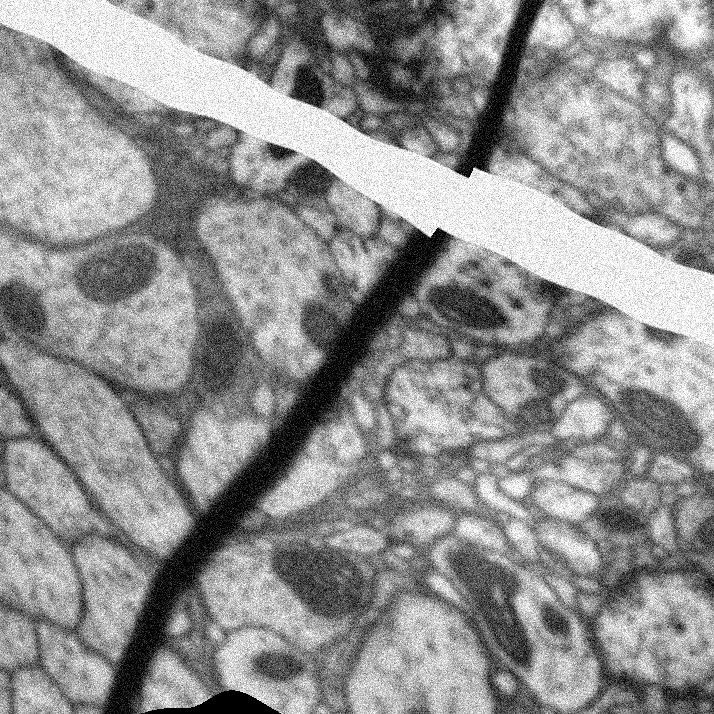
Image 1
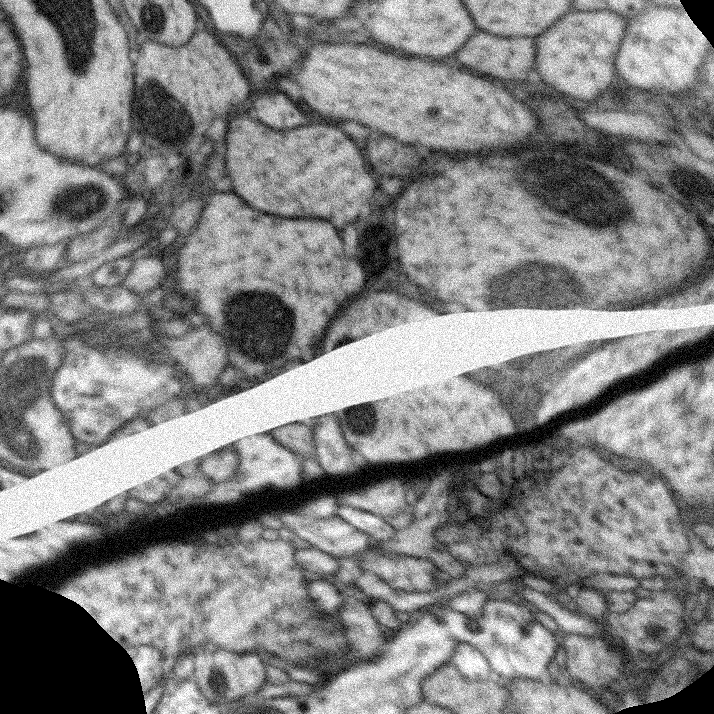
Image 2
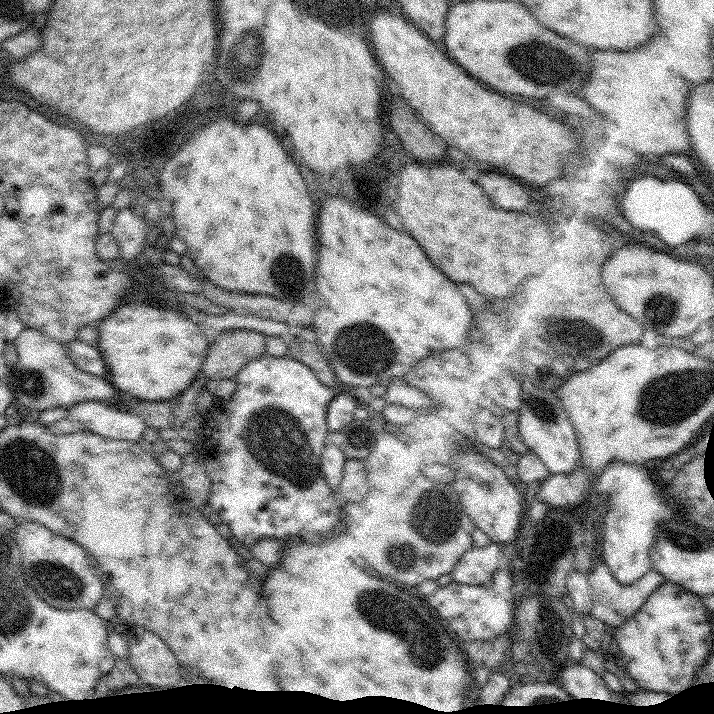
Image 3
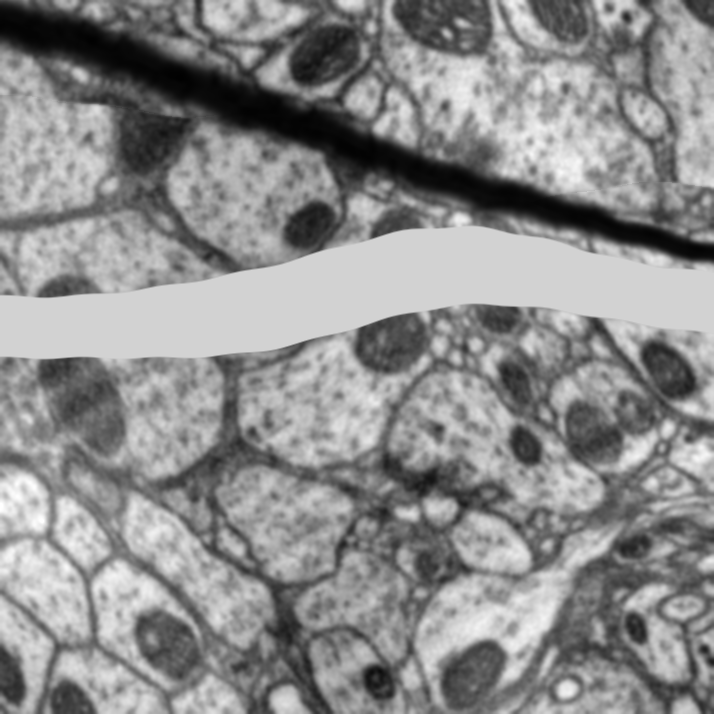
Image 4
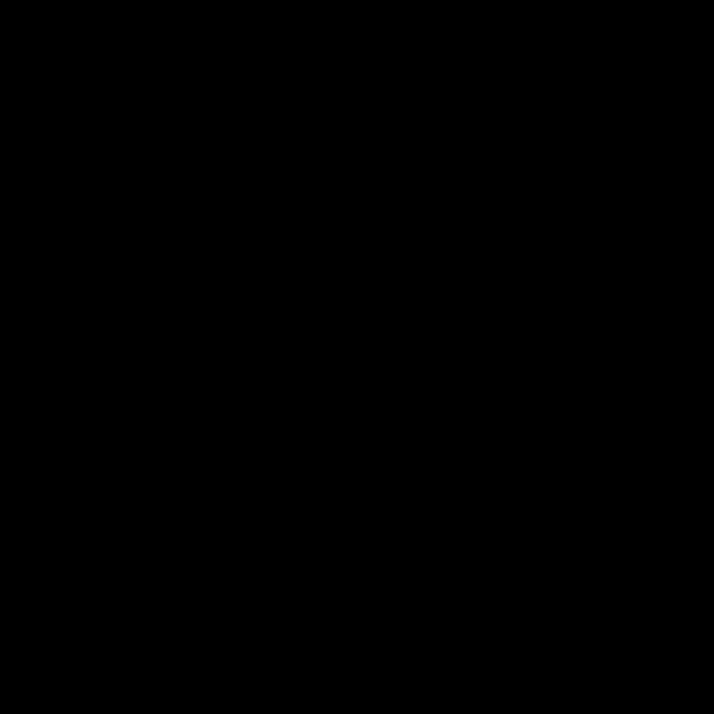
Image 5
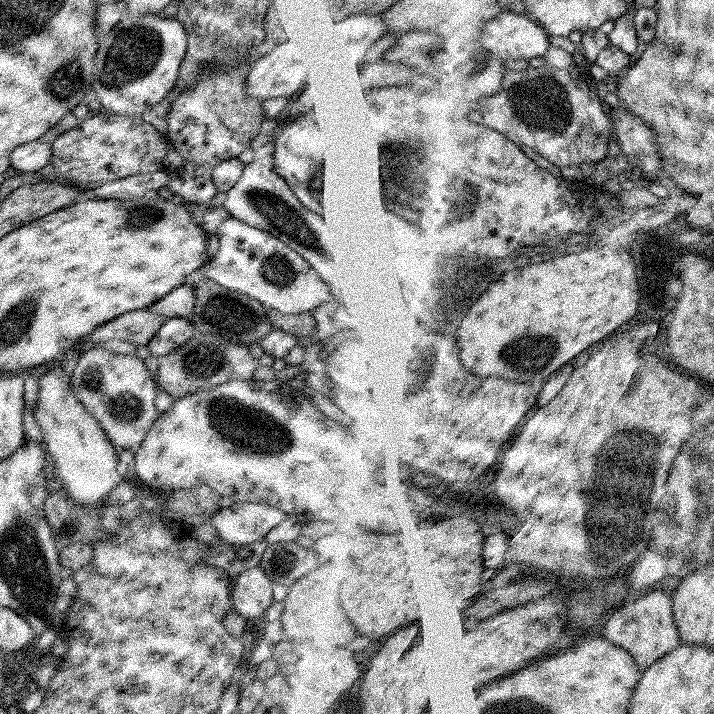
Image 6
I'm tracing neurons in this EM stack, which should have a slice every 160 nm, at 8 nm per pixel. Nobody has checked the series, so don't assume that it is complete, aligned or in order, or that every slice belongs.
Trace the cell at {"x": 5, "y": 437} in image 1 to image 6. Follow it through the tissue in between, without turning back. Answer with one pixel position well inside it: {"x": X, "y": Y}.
{"x": 646, "y": 630}

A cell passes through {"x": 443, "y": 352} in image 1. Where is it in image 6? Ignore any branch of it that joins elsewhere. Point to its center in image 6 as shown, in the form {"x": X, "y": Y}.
{"x": 138, "y": 327}

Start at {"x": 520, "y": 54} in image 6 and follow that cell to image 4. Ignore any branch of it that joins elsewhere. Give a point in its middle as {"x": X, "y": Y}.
{"x": 236, "y": 8}

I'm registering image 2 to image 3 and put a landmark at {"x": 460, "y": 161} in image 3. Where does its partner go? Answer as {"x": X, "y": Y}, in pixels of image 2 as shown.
{"x": 332, "y": 118}

